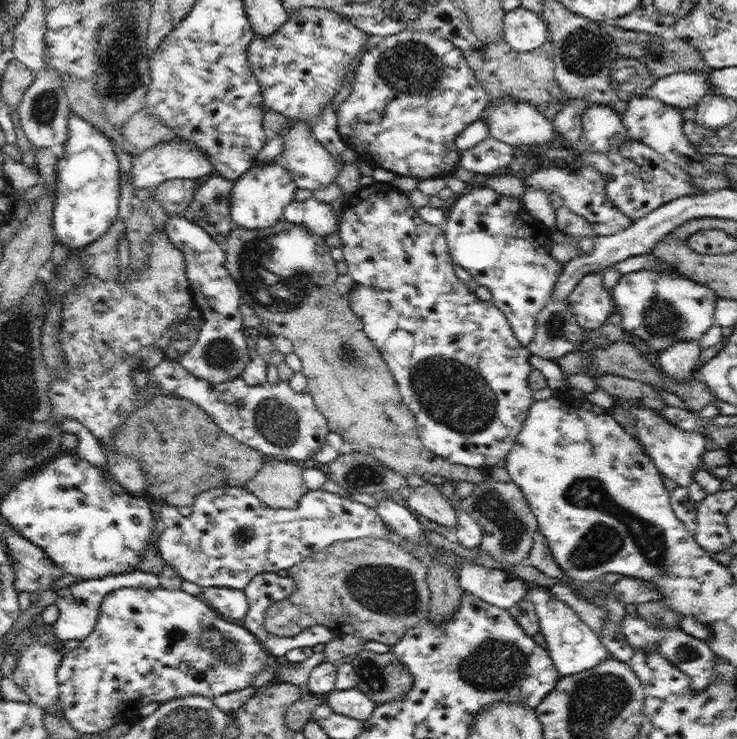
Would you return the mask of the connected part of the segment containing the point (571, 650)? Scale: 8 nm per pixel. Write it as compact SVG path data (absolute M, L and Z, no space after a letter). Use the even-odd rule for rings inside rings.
M525 581L525 594L528 594L528 600L534 602L541 634L547 643L546 650L562 677L594 668L611 657L610 651L606 649L598 634L578 618L578 612L574 612L573 608L558 599L549 586Z

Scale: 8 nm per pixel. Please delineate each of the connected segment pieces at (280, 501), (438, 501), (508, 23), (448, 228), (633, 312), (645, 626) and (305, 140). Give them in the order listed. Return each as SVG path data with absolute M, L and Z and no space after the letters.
M278 459L265 461L246 488L272 509L296 509L309 491L302 466Z
M427 482L423 486L412 489L409 497L408 508L412 512L448 528L456 526L458 511L442 494L440 486Z
M522 6L505 11L503 38L516 52L535 52L550 40L542 15Z
M488 186L467 191L446 208L447 220L439 228L442 228L446 236L452 261L470 273L476 282L488 288L492 296L491 303L504 312L512 325L516 340L526 347L535 334L537 314L553 298L556 280L559 280L565 268L551 254L552 228L534 219L518 197L502 195Z
M665 266L658 272L643 269L621 275L611 296L622 314L625 335L630 339L642 339L658 355L674 343L699 341L710 325L716 324L714 309L718 296L710 288L693 281L681 274L666 274Z
M626 613L622 622L624 622L622 623L624 640L630 642L634 651L638 648L644 648L644 650L654 650L654 652L662 654L670 664L689 676L692 688L696 684L698 686L696 690L706 690L710 681L714 681L718 677L716 676L716 655L706 641L684 632L682 628L656 628L650 625L646 619L635 614Z
M290 120L290 128L280 132L280 137L284 139L284 152L280 152L280 155L284 157L284 163L292 173L296 188L308 188L311 191L322 190L328 184L335 182L340 171L338 163L330 155L330 151L318 139L314 138L310 124L300 122L300 120Z

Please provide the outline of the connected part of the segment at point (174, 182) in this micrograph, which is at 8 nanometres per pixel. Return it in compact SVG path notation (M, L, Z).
M202 178L198 179L170 179L162 182L155 188L153 194L160 205L166 209L170 217L179 215L186 210L188 203L194 197L194 191L203 183Z

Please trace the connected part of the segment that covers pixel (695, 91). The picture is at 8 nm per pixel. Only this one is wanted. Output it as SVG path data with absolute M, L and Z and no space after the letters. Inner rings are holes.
M675 72L663 77L651 86L648 94L654 95L661 103L686 110L695 107L706 94L714 93L710 73Z

